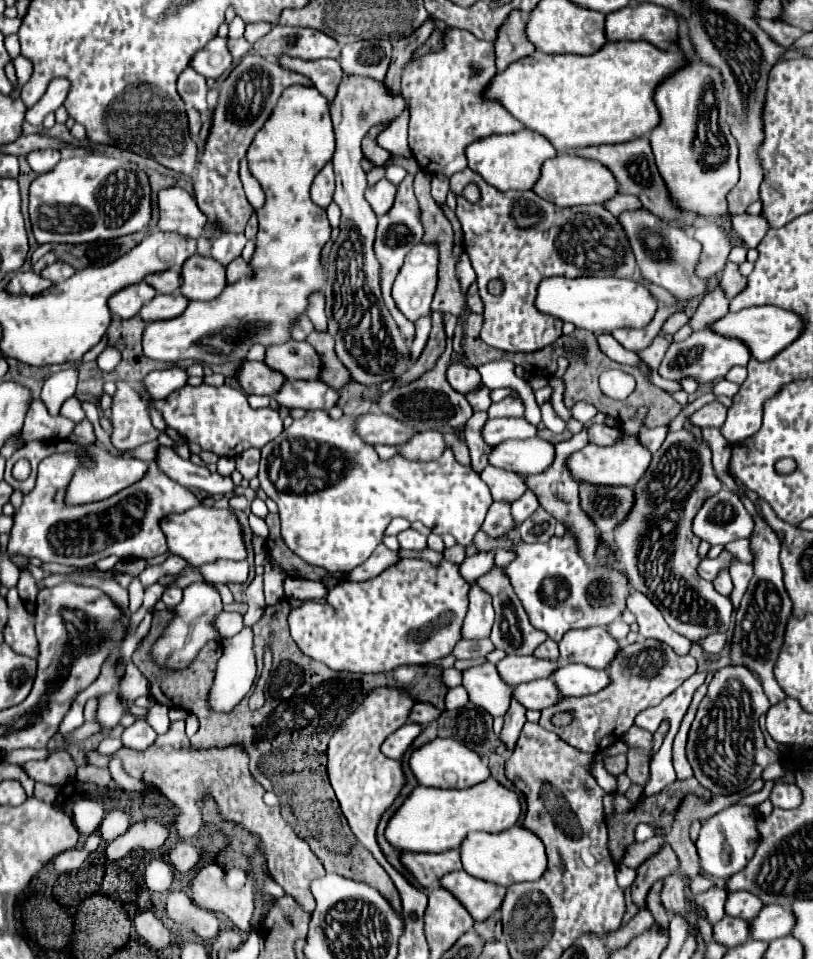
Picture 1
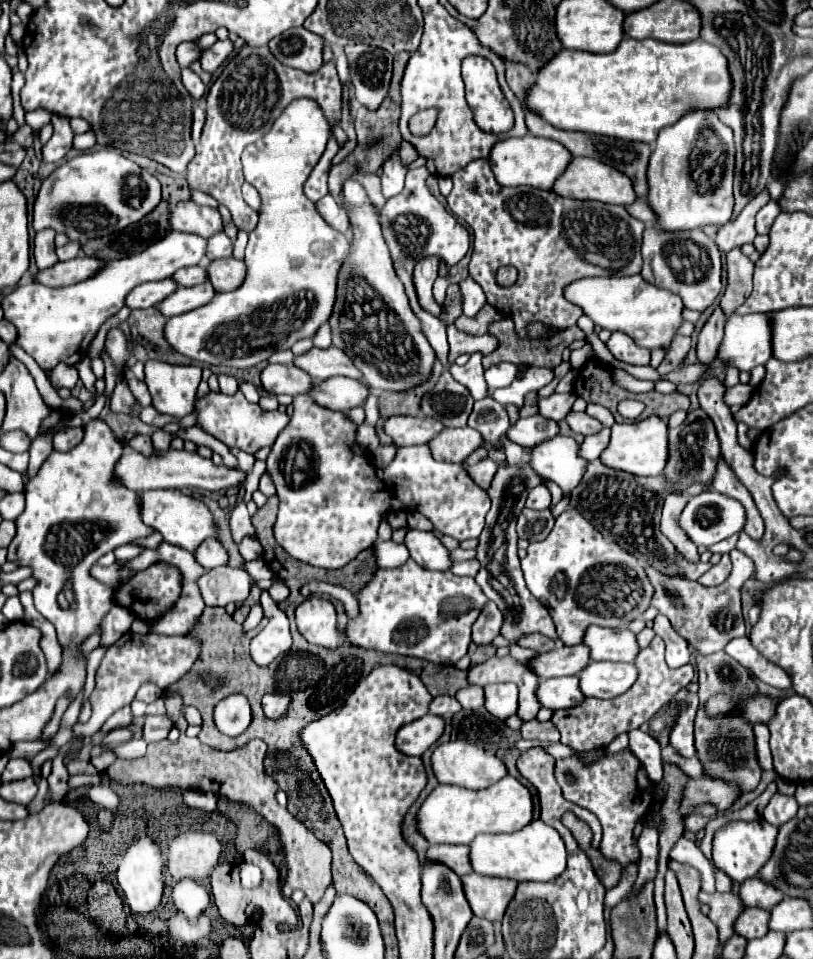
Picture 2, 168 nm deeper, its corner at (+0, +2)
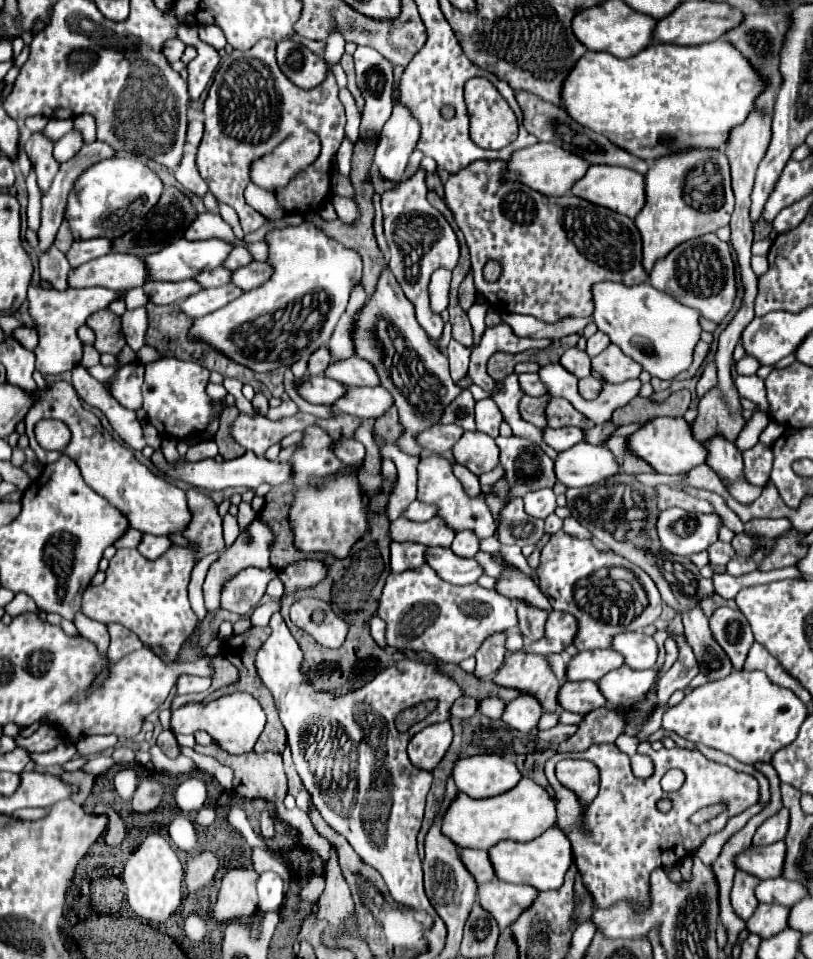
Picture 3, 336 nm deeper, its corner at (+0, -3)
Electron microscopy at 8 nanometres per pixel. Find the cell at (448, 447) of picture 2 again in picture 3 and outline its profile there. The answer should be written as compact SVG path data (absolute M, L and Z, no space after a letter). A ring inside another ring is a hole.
M468 431L454 445L454 457L474 475L482 475L492 471L500 463L500 449L490 435L480 431Z

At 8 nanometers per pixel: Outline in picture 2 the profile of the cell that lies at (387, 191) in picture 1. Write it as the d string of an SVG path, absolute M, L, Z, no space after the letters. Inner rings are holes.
M398 154L390 156L382 166L382 194L384 194L384 198L396 196L404 188L404 176L406 176L406 168L402 166L400 156Z

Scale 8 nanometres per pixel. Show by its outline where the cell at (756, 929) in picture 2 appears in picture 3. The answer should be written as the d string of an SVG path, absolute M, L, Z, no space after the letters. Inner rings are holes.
M760 903L754 915L748 919L746 927L750 933L758 933L762 939L766 939L788 927L788 915L790 915L790 907Z

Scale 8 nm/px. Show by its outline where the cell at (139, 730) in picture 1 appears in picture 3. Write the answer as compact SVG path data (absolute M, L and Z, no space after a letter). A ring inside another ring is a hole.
M246 693L222 695L220 699L210 703L186 703L184 707L172 711L172 729L176 733L194 735L196 731L206 731L224 751L232 755L250 753L264 729L264 723L266 723L266 715L260 703Z

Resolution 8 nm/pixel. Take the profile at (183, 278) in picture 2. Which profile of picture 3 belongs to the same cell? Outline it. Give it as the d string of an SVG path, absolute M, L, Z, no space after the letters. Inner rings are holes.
M218 267L214 271L204 271L196 279L198 279L198 283L202 283L202 287L220 287L220 285L230 283L232 271L226 269L226 267Z

